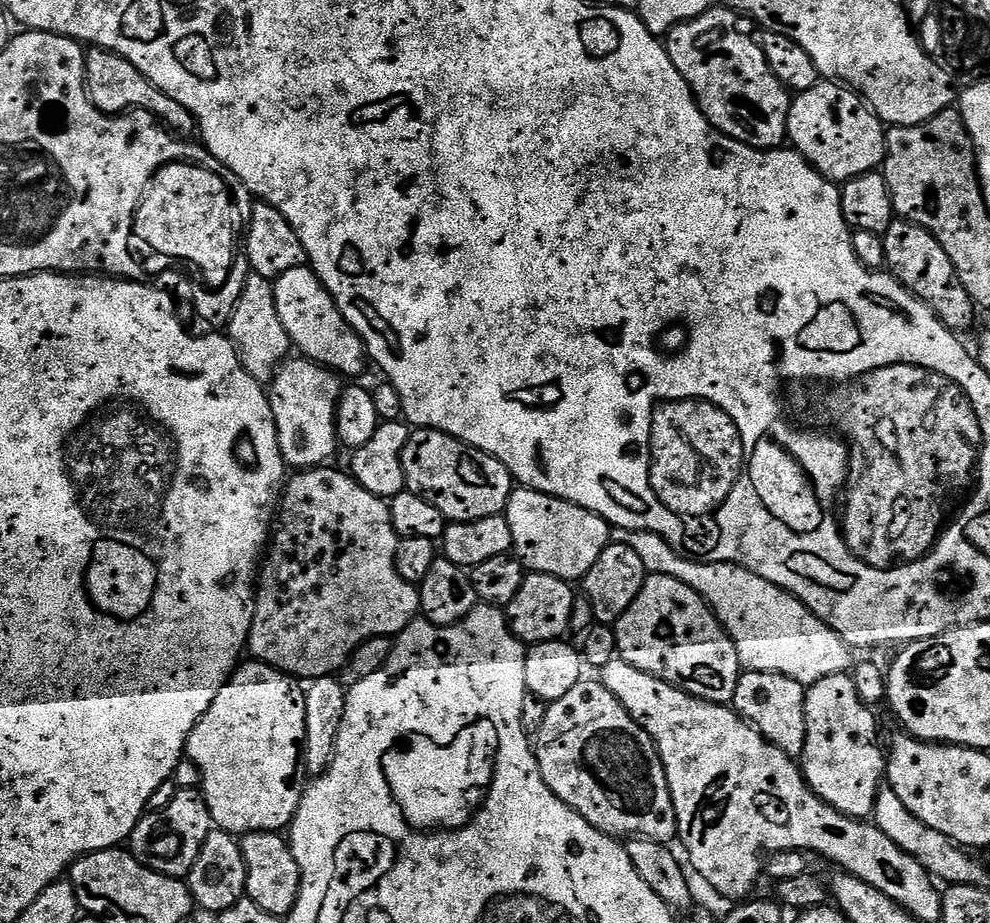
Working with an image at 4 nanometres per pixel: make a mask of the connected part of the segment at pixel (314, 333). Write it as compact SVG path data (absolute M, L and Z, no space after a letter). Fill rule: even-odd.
M311 267L286 270L286 274L275 277L274 306L278 306L278 318L282 318L282 326L286 326L286 334L292 339L295 351L301 357L313 360L315 364L344 378L360 376L370 368L367 346L348 325L334 298Z

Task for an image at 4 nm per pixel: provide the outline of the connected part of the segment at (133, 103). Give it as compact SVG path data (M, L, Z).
M95 46L89 47L84 58L84 87L88 90L90 102L100 112L109 114L123 114L129 110L148 112L181 138L192 138L197 135L196 117L190 114L190 110L186 110L186 106L174 102L174 98L154 87L129 60L118 54L105 52L103 48Z

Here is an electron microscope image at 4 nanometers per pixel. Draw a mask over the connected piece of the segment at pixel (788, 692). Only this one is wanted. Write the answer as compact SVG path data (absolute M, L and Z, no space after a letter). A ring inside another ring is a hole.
M741 671L740 681L734 690L731 707L744 717L764 739L790 757L803 757L806 746L806 714L804 713L805 685L794 682L782 674Z

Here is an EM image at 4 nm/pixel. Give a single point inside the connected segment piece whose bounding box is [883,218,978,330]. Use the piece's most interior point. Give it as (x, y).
(916, 259)

